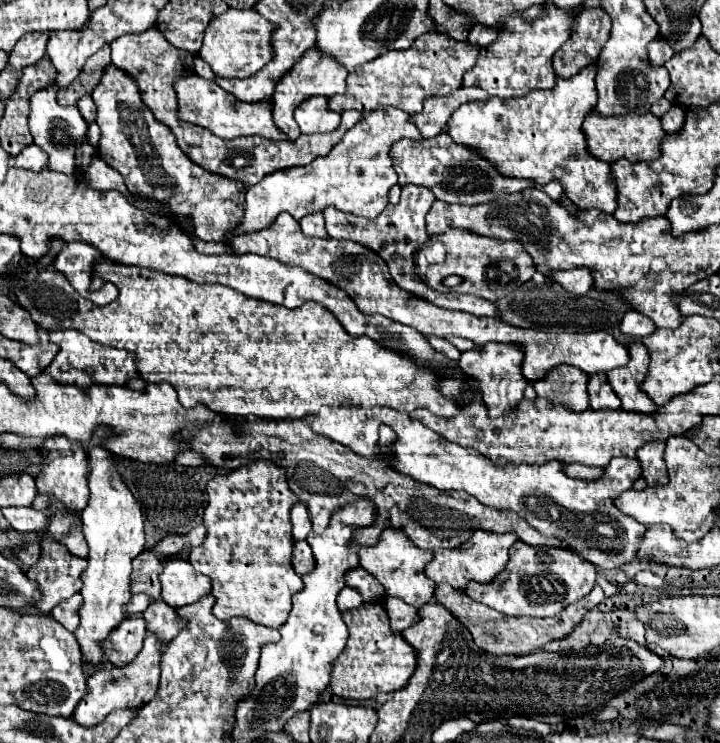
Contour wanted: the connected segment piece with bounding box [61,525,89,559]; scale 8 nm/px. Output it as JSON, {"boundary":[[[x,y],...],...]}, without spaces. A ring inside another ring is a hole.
{"boundary":[[[77,525],[77,529],[73,529],[73,533],[69,537],[65,537],[65,541],[61,541],[65,547],[69,547],[69,553],[86,558],[89,557],[89,548],[83,533],[81,533],[81,525]]]}

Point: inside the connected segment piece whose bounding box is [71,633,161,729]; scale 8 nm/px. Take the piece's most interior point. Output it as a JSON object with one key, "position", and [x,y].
{"position":[130,687]}

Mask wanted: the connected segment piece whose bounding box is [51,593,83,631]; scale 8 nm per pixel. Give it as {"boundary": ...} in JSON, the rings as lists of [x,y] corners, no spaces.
{"boundary":[[[77,593],[77,595],[73,595],[73,597],[65,599],[65,601],[61,601],[61,605],[55,605],[53,611],[51,611],[53,619],[59,621],[59,623],[63,623],[65,629],[73,631],[79,625],[79,613],[77,611],[81,607],[81,601],[83,601],[81,593]]]}

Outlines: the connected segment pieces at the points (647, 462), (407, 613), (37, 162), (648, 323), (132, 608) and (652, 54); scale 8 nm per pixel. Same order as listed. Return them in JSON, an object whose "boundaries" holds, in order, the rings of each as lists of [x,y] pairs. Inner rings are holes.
{"boundaries":[[[[655,441],[655,443],[647,443],[637,451],[637,459],[643,467],[643,477],[647,481],[647,485],[665,485],[667,483],[667,467],[663,461],[663,449],[665,443]]],[[[389,597],[385,601],[385,607],[387,607],[389,619],[391,619],[393,633],[401,633],[401,629],[405,629],[405,627],[413,625],[413,621],[417,621],[417,609],[397,597]]],[[[29,145],[15,157],[15,167],[27,169],[27,171],[41,171],[45,167],[45,153],[41,153],[37,145]]],[[[629,311],[625,313],[621,321],[621,333],[631,337],[631,339],[643,339],[655,331],[655,325],[649,317],[641,315],[639,311]]],[[[137,593],[131,597],[131,605],[129,605],[129,615],[139,615],[147,609],[147,605],[151,603],[151,597],[147,597],[145,593]]],[[[655,39],[649,43],[649,61],[653,65],[665,65],[665,61],[669,61],[669,57],[673,57],[673,49],[671,49],[671,41],[665,39]]]]}

